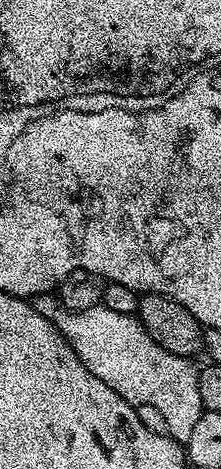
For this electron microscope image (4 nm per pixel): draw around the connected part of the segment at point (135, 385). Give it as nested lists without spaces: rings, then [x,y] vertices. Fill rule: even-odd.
[[[52,292],[39,294],[38,297],[32,298],[31,303],[35,307],[35,311],[39,311],[39,315],[43,315],[43,319],[51,322],[61,332],[63,339],[67,339],[67,343],[75,351],[75,355],[79,355],[83,367],[87,367],[87,371],[91,371],[91,375],[95,375],[95,379],[103,379],[103,383],[107,383],[107,387],[111,387],[111,391],[115,391],[115,395],[119,395],[134,407],[143,403],[147,403],[150,407],[156,407],[167,419],[168,436],[182,443],[189,442],[191,431],[195,431],[195,423],[199,423],[203,412],[199,397],[199,379],[197,378],[199,369],[198,366],[193,366],[194,362],[190,358],[171,355],[171,351],[163,351],[163,347],[159,347],[159,343],[155,343],[155,339],[151,339],[151,335],[147,335],[140,320],[134,315],[111,311],[102,304],[87,307],[87,311],[76,313],[68,309]]]

